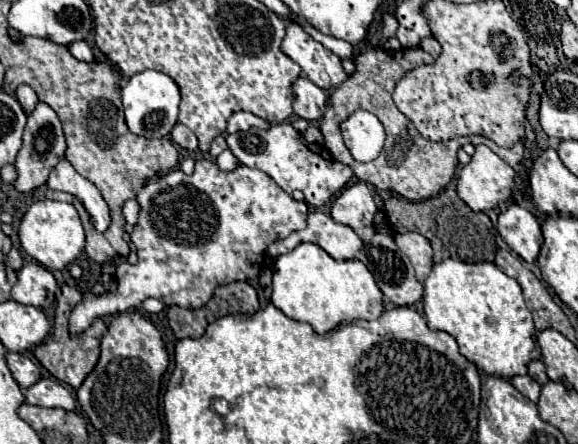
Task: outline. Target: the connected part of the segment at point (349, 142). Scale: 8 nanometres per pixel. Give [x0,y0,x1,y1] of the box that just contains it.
[341,110,385,162]

